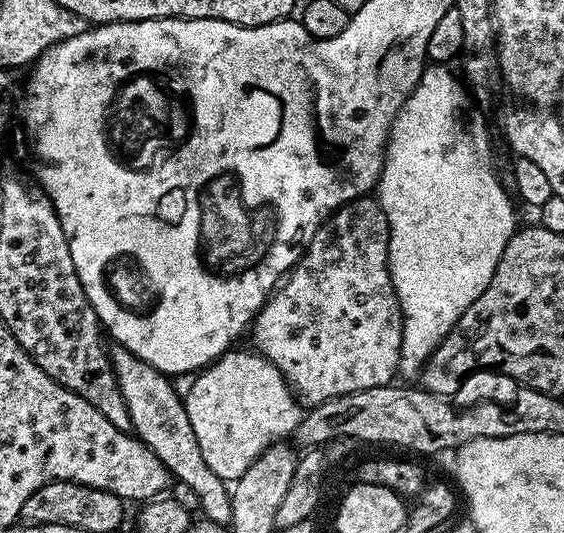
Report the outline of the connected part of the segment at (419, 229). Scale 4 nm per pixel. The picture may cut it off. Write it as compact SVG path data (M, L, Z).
M444 64L425 65L424 74L418 80L416 90L408 97L404 107L398 112L394 120L392 130L388 133L388 149L384 155L384 167L380 173L380 180L376 183L375 197L380 203L382 212L386 212L388 221L388 271L392 277L392 283L396 289L396 295L400 301L400 311L404 317L402 328L402 348L400 349L400 360L405 367L423 367L428 357L436 351L438 344L454 328L454 324L482 296L482 292L490 284L494 276L494 268L506 248L506 244L518 229L516 223L516 210L500 183L500 174L496 171L496 162L492 159L492 142L488 139L488 126L484 123L484 114L479 105L474 101L467 85L459 77L451 74L449 67Z

